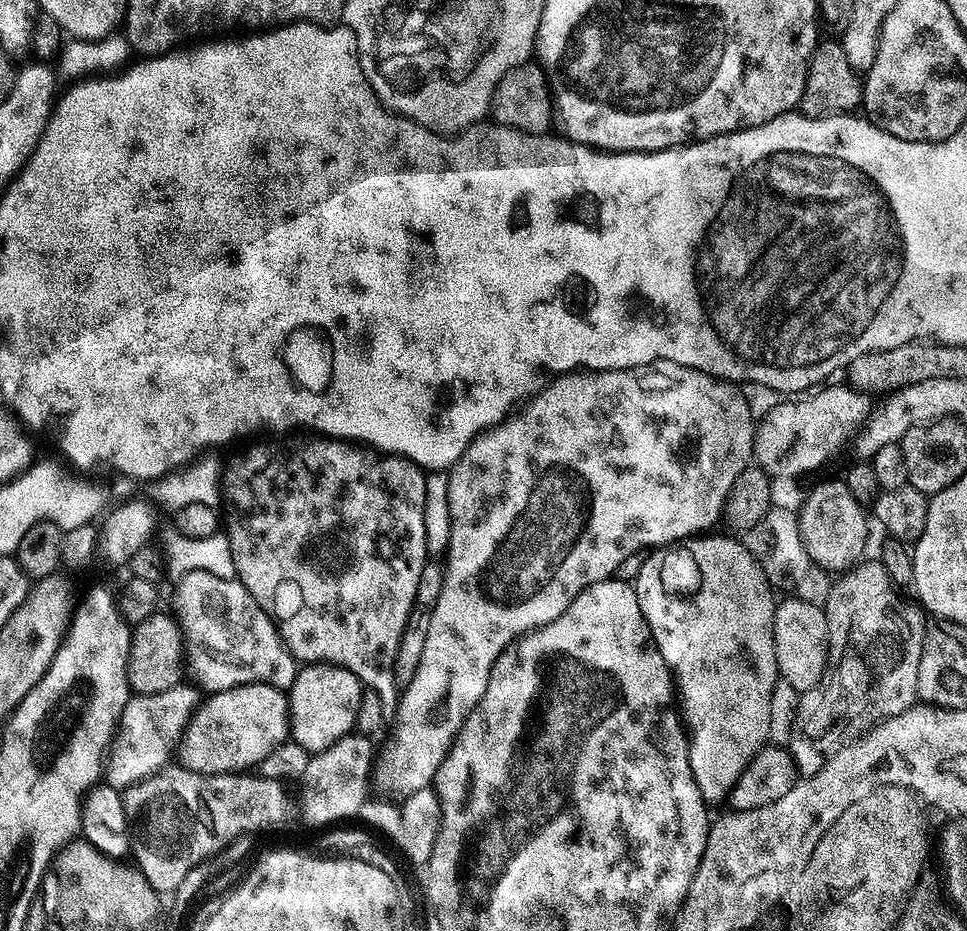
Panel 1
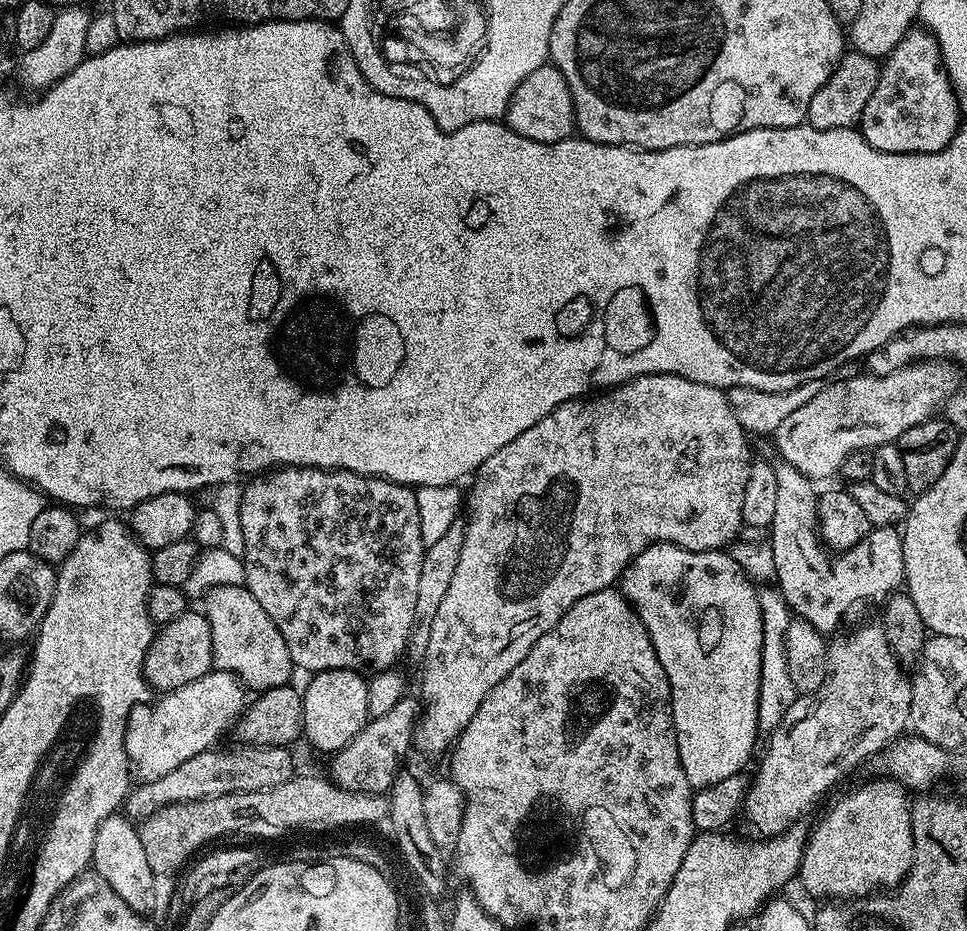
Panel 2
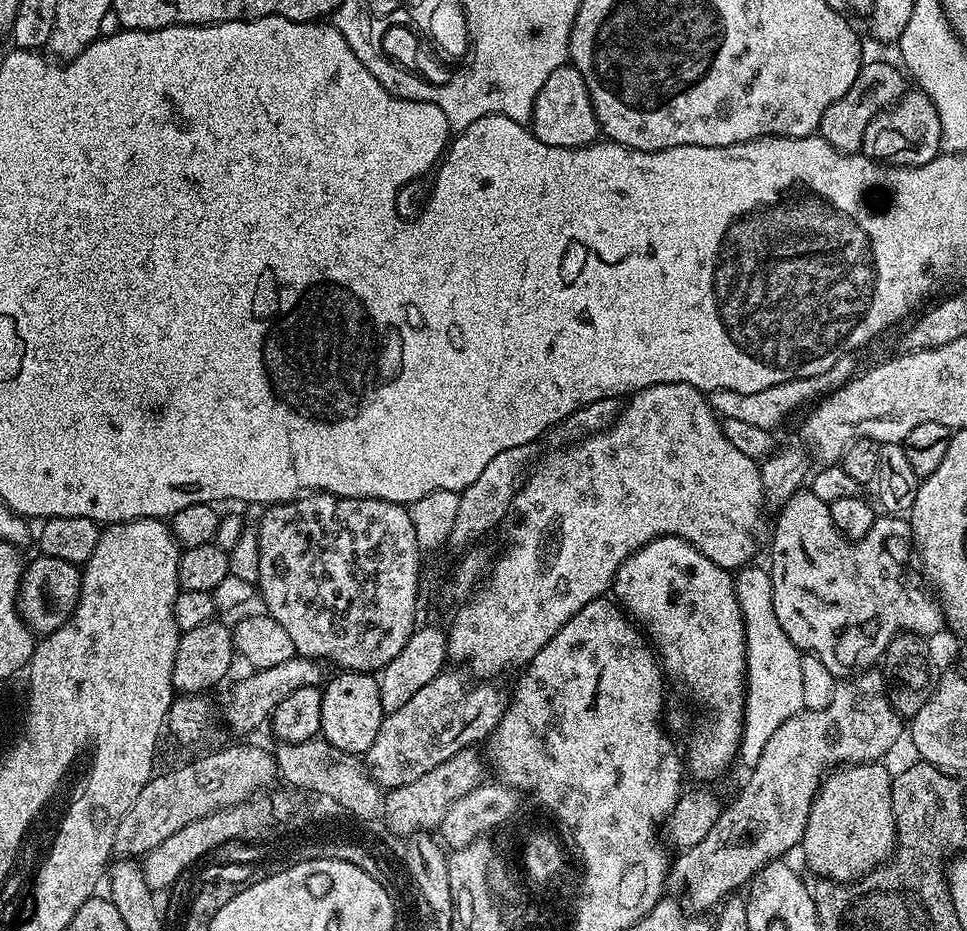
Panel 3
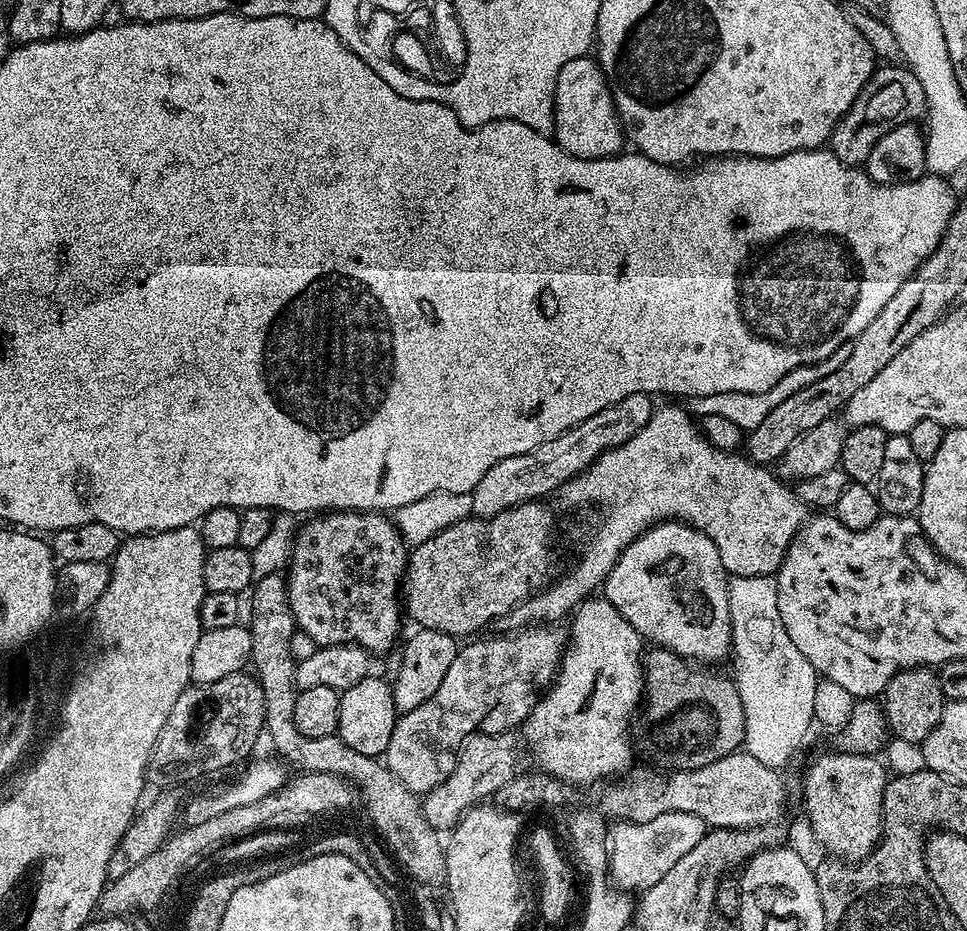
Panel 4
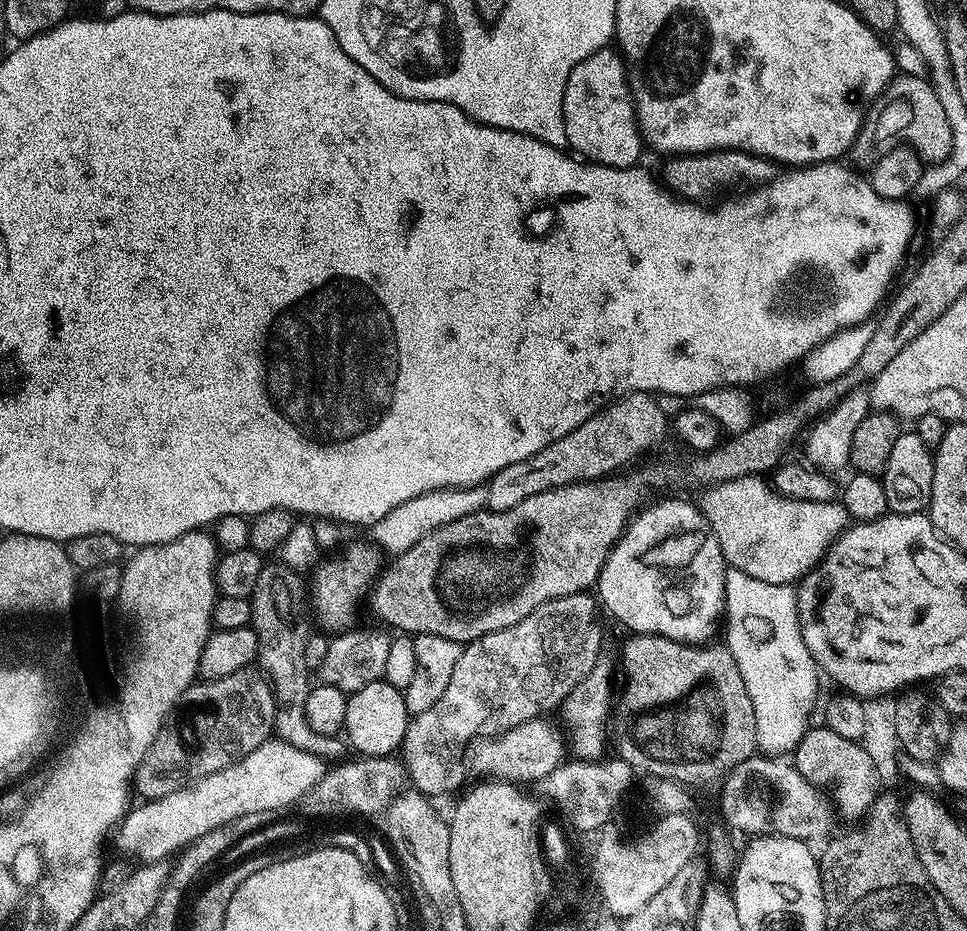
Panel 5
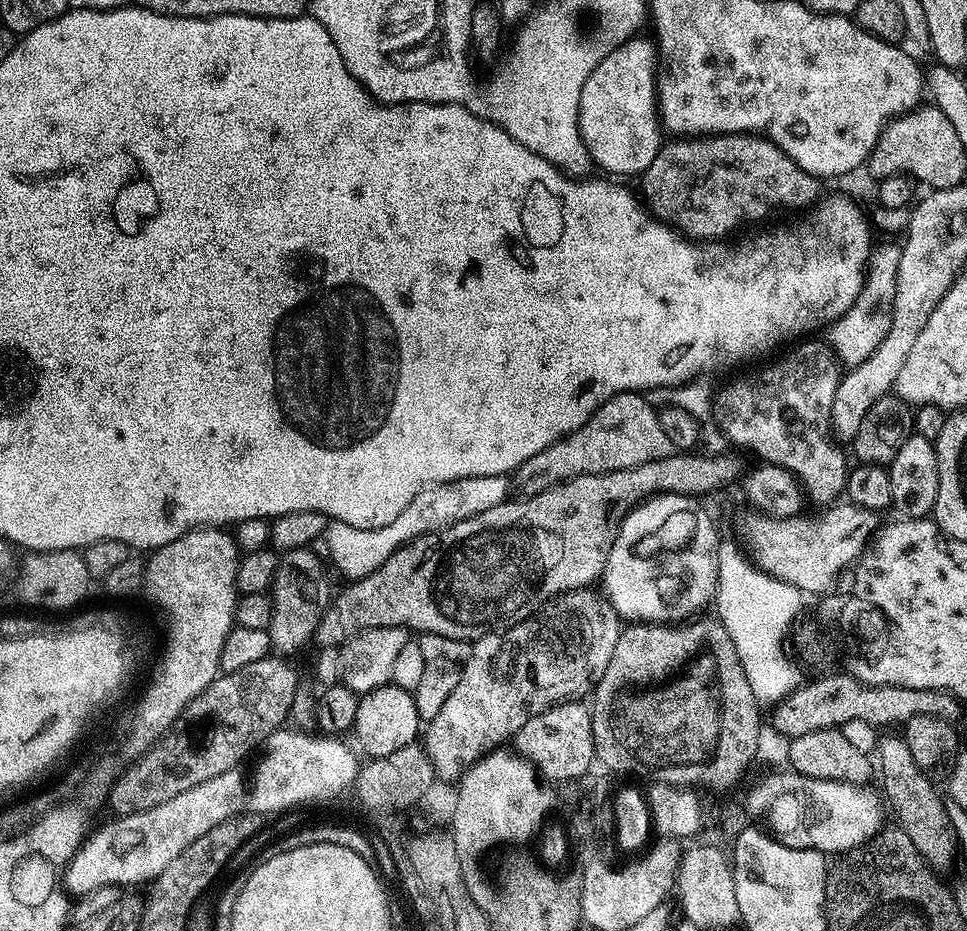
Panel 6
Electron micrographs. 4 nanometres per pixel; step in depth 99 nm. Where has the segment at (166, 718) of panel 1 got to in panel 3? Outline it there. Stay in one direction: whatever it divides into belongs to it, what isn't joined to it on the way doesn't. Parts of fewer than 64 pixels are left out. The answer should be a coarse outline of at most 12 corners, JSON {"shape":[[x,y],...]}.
{"shape":[[294,655],[228,692],[224,720],[244,738],[272,709],[325,683],[325,665]]}

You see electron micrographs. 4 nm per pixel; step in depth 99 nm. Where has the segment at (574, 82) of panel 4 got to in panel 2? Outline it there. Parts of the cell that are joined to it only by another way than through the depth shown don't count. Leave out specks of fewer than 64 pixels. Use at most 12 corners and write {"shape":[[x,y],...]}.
{"shape":[[555,64],[512,92],[506,123],[522,138],[562,142],[574,102]]}

